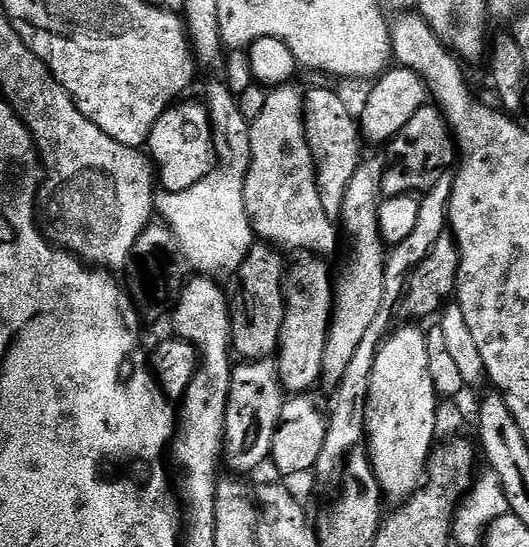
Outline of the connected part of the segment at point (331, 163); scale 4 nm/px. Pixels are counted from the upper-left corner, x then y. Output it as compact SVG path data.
M314 87L305 92L304 125L306 140L314 158L314 168L318 170L318 192L320 205L324 205L324 213L338 221L342 218L341 206L344 205L345 193L357 167L364 160L364 140L359 120L350 112L350 107L334 91L326 87Z

